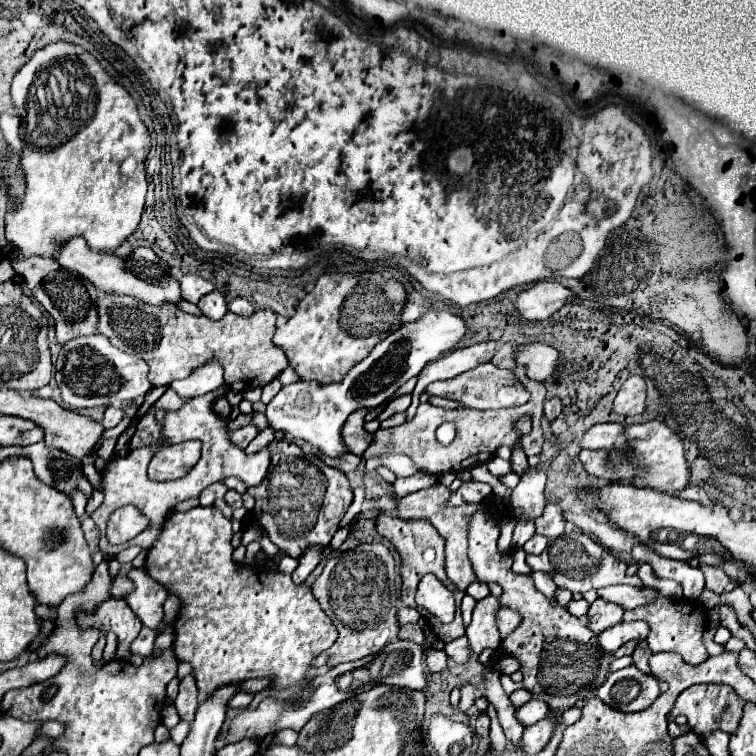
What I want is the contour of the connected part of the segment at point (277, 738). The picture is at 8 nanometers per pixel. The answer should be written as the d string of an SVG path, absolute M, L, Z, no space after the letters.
M284 729L284 731L278 731L274 735L274 741L272 743L282 743L282 745L296 745L298 741L298 733L292 731L292 729Z

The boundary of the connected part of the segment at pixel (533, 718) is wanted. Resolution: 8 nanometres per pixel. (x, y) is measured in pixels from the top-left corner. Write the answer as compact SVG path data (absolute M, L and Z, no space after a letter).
M534 696L528 703L516 707L516 713L514 713L516 719L518 719L524 727L534 725L536 721L540 721L550 714L548 704L542 698L538 698L538 696Z

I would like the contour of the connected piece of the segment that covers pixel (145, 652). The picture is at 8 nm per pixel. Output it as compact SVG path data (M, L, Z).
M142 627L140 635L134 639L130 651L132 651L132 653L138 653L138 655L142 655L142 657L148 657L148 655L152 655L154 639L156 639L156 631L154 631L154 629L148 629L148 627Z

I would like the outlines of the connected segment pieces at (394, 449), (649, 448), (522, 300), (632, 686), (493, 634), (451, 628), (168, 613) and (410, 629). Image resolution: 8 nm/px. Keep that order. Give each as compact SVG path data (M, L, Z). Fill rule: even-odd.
M528 377L520 379L528 391L530 391L530 401L524 407L514 407L514 409L500 409L500 411L478 411L478 409L470 409L470 407L458 407L458 409L442 409L442 407L434 407L430 403L420 403L418 411L414 415L414 419L392 427L392 429L378 429L374 433L374 441L372 445L366 449L364 459L376 457L376 455L392 455L392 453L402 453L406 457L410 457L414 461L414 465L422 471L428 471L432 475L440 475L446 471L462 471L462 469L470 469L478 463L484 463L488 459L494 457L496 449L500 445L508 445L512 450L512 445L516 441L522 441L522 449L527 457L538 455L542 452L544 445L544 435L540 429L540 419L543 416L544 387ZM524 415L528 415L532 419L532 429L530 433L522 435L514 425L518 419L522 419ZM444 421L454 421L458 427L458 435L456 439L444 447L442 443L436 441L434 431L440 423Z
M648 421L642 425L630 425L626 427L626 435L630 439L630 447L624 451L632 453L632 459L626 461L618 449L606 451L590 451L582 449L580 451L580 461L586 469L586 473L594 477L602 477L604 481L624 481L628 479L632 485L638 487L652 487L658 491L680 491L686 489L690 483L690 467L684 451L684 443L678 433L674 433L666 423L662 421Z
M538 281L532 287L524 289L516 297L516 309L528 321L550 319L556 311L560 311L566 303L574 301L576 291L564 287L556 281Z
M630 665L610 673L606 683L600 687L598 697L618 711L642 711L660 695L658 685L660 681L654 675L646 675Z
M488 595L476 603L472 623L466 627L466 637L470 641L470 647L474 649L474 655L478 655L484 647L498 647L498 609L500 601L494 595Z
M420 609L420 613L422 613L422 617L426 617L426 619L430 621L432 631L434 631L444 643L450 643L450 641L454 641L454 639L458 639L458 637L464 635L464 623L462 623L462 611L460 611L460 609L456 609L456 617L454 617L452 623L440 623L436 617L432 617L432 613L422 611L422 609Z
M168 595L164 602L163 609L165 620L163 620L162 627L160 627L159 630L165 629L168 626L168 623L177 617L178 611L180 611L180 597Z
M408 623L408 625L402 625L400 631L398 631L398 639L412 639L414 643L424 643L424 631L420 629L418 623Z

